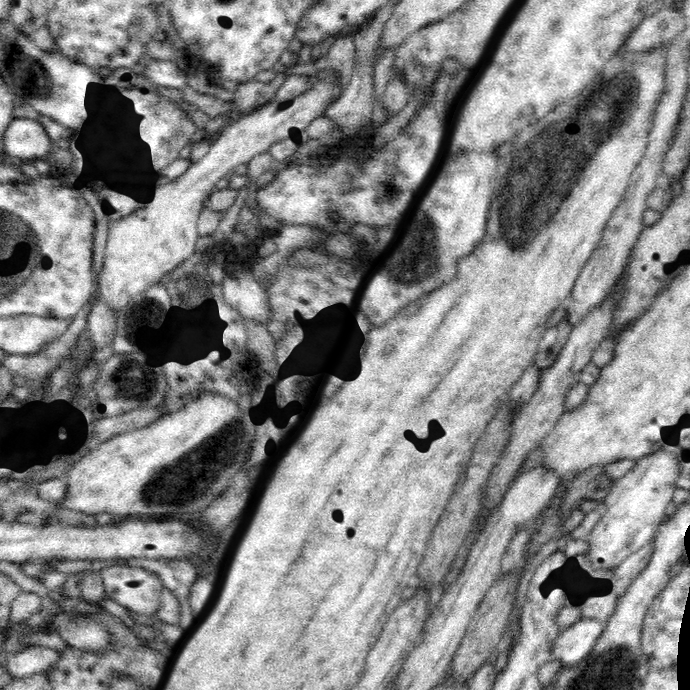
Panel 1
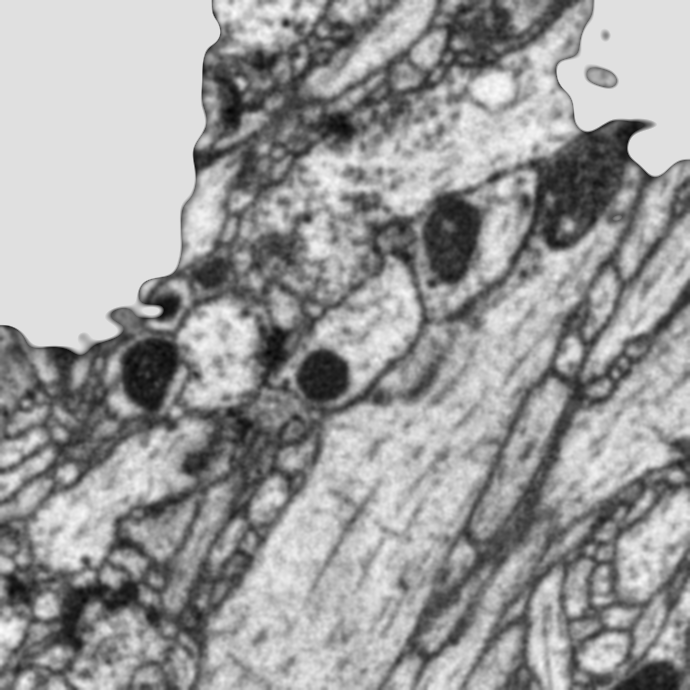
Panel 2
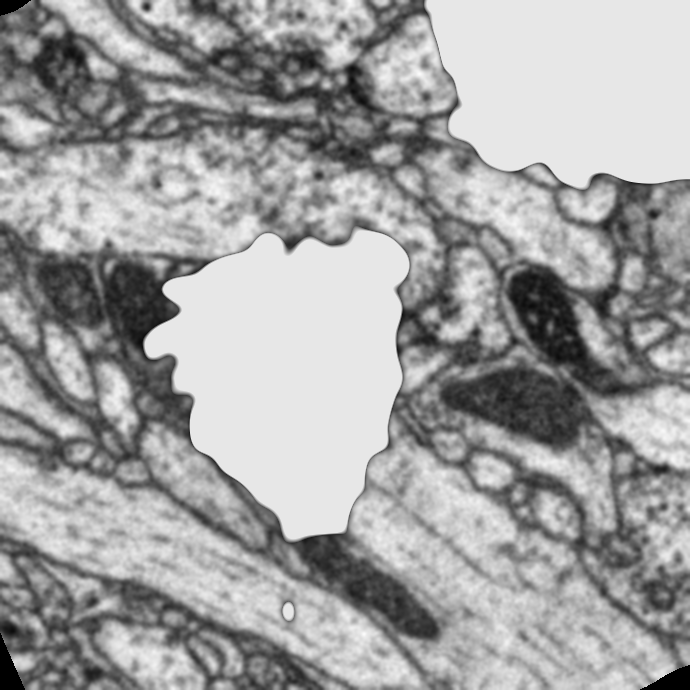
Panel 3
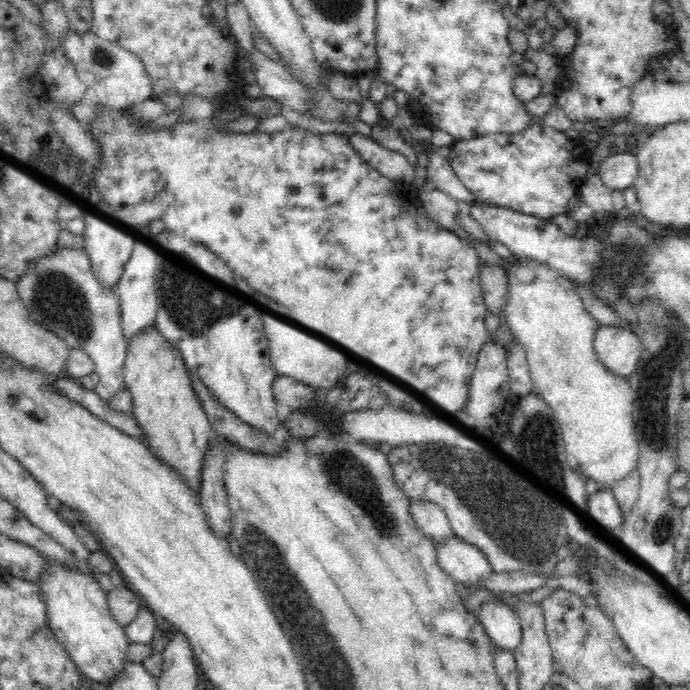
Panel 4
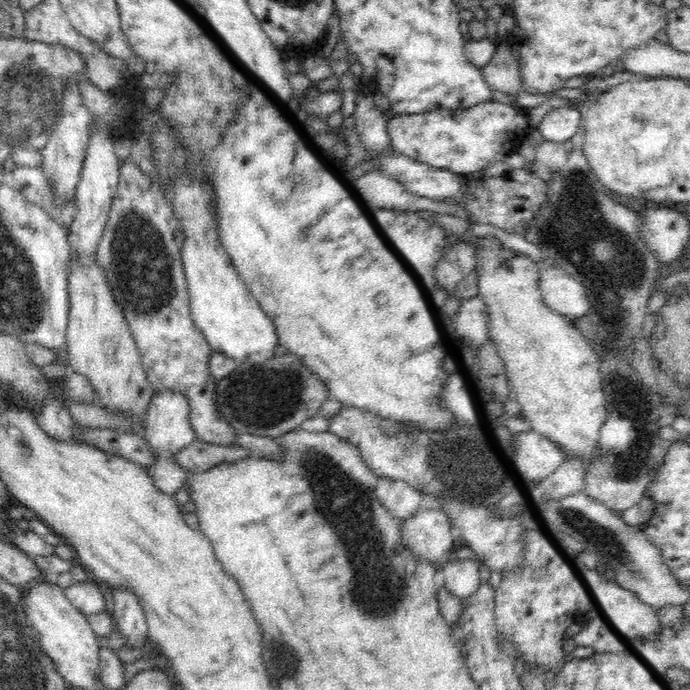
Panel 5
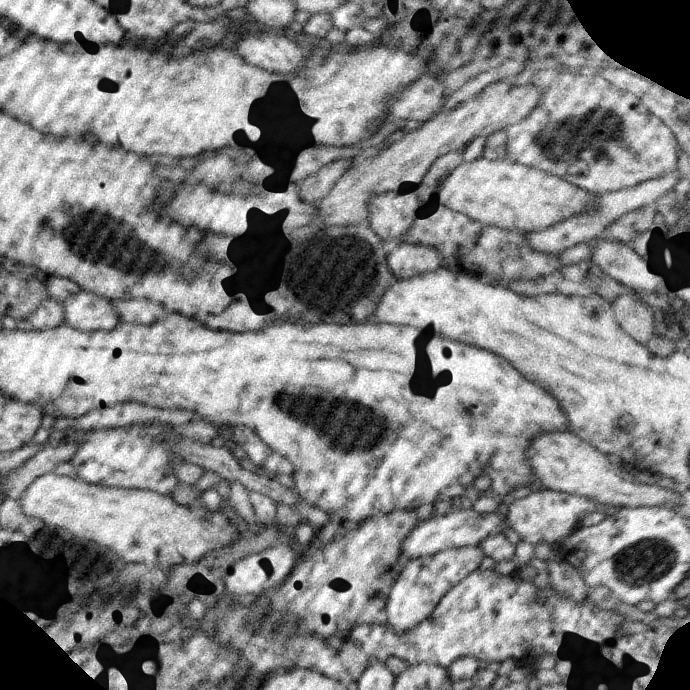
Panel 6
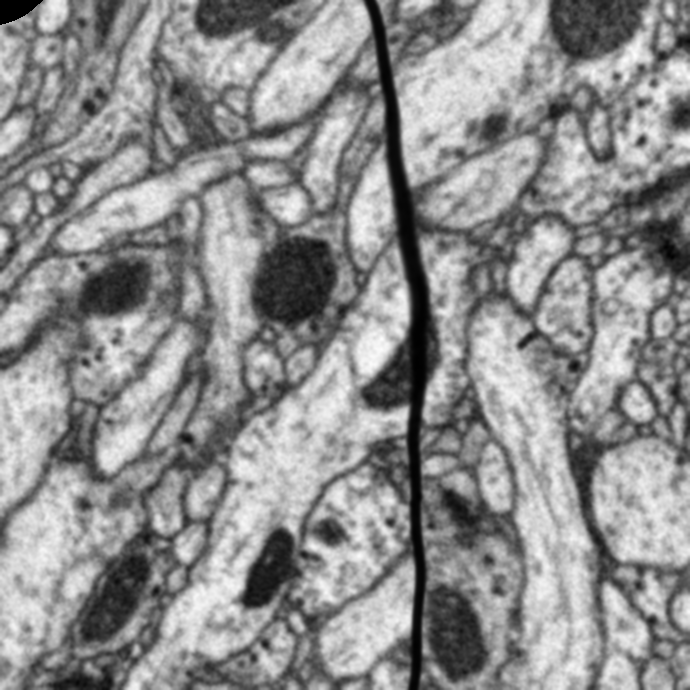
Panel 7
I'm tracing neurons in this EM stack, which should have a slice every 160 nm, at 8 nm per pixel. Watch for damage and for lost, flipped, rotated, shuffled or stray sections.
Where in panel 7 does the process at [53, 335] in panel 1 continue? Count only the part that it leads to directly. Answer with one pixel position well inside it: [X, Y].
[494, 476]

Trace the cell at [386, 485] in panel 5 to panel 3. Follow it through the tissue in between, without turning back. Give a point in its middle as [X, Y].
[451, 446]

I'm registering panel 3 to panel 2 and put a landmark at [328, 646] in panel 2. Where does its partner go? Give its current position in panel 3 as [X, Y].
[470, 619]

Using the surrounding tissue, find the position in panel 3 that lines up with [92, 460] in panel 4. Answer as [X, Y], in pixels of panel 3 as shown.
[141, 535]

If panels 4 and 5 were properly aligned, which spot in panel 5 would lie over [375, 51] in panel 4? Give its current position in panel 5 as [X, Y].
[327, 23]

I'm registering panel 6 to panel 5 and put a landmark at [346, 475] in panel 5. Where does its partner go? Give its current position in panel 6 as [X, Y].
[205, 291]

